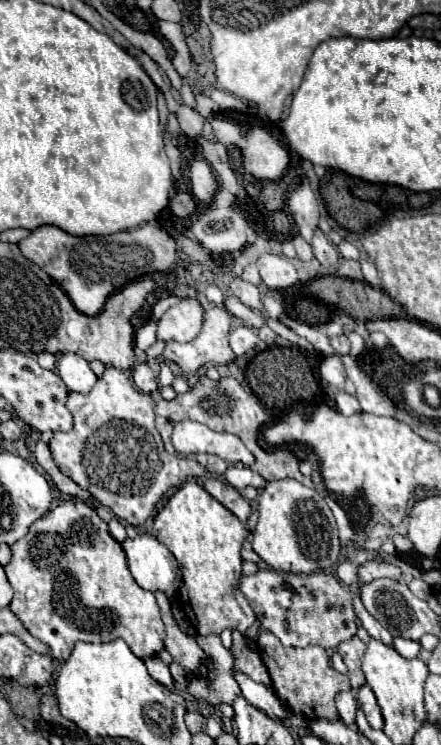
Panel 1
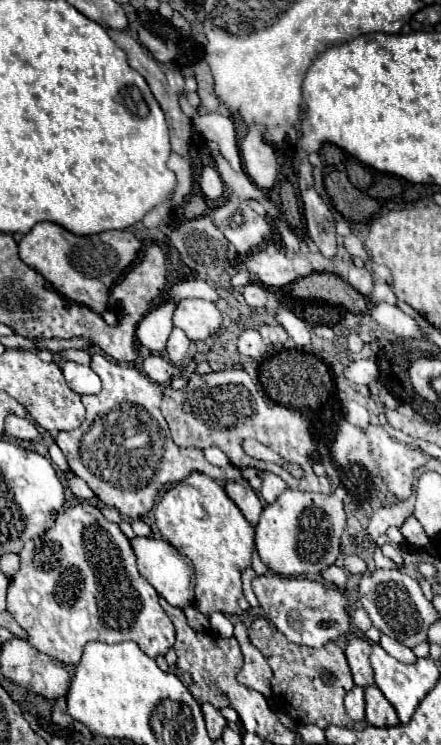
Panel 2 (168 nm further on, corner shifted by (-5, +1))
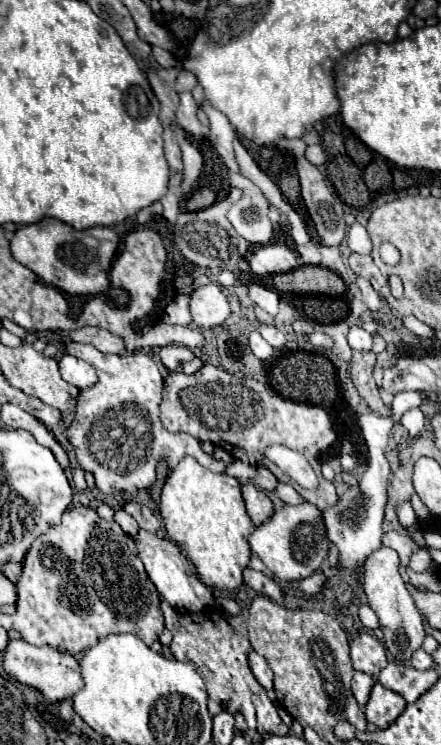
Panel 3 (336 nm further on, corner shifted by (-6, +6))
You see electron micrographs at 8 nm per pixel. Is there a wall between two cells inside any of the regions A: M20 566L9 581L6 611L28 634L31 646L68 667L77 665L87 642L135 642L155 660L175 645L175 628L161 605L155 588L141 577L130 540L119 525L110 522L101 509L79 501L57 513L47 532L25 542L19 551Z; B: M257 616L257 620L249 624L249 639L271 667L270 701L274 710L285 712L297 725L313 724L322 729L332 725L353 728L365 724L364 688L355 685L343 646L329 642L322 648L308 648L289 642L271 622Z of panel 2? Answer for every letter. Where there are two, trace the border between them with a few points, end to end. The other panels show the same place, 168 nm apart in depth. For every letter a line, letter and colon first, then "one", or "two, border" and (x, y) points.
A: one
B: two, border (355, 686), (343, 697), (343, 707), (357, 725)

